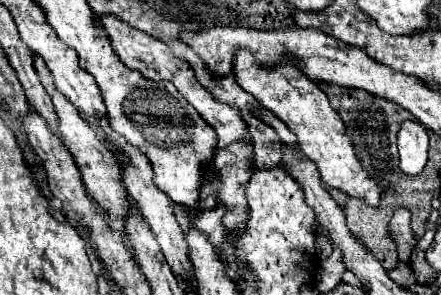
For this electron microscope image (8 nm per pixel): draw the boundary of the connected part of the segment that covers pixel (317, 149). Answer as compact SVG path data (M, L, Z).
M239 50L235 54L233 74L239 80L239 86L259 98L267 110L271 110L277 118L281 118L289 130L299 138L299 146L307 158L311 158L317 166L317 172L325 186L337 188L351 198L359 198L369 206L379 206L381 194L385 190L383 182L375 182L363 168L361 160L355 154L353 140L347 136L347 128L341 116L331 108L327 94L303 72L295 70L295 66L277 66L267 68L259 66L249 50Z

